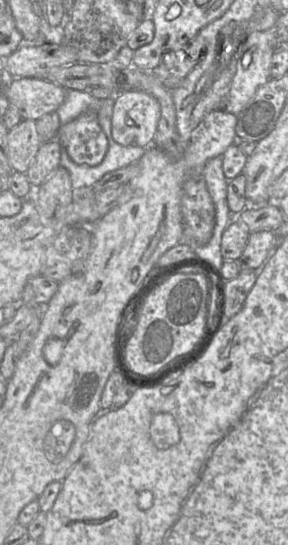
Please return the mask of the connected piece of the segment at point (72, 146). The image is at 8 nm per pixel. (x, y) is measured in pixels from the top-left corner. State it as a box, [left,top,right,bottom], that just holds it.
[57,112,108,166]

